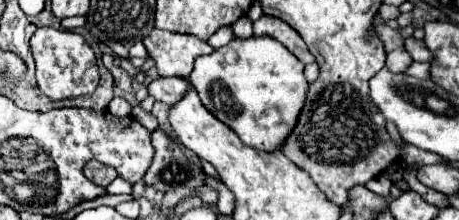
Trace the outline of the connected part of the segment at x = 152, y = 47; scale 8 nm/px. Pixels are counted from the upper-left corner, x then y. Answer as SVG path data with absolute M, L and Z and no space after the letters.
M153 29L151 35L143 39L143 45L155 61L161 77L189 77L195 57L213 51L207 41L201 41L195 35L181 35L163 29Z

